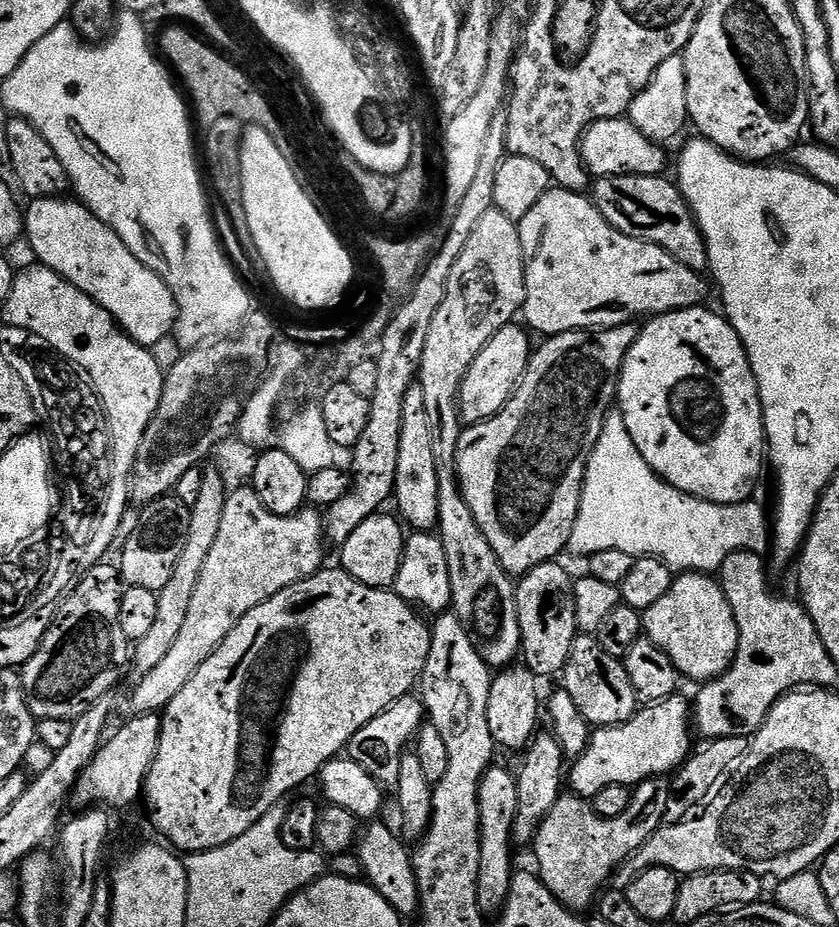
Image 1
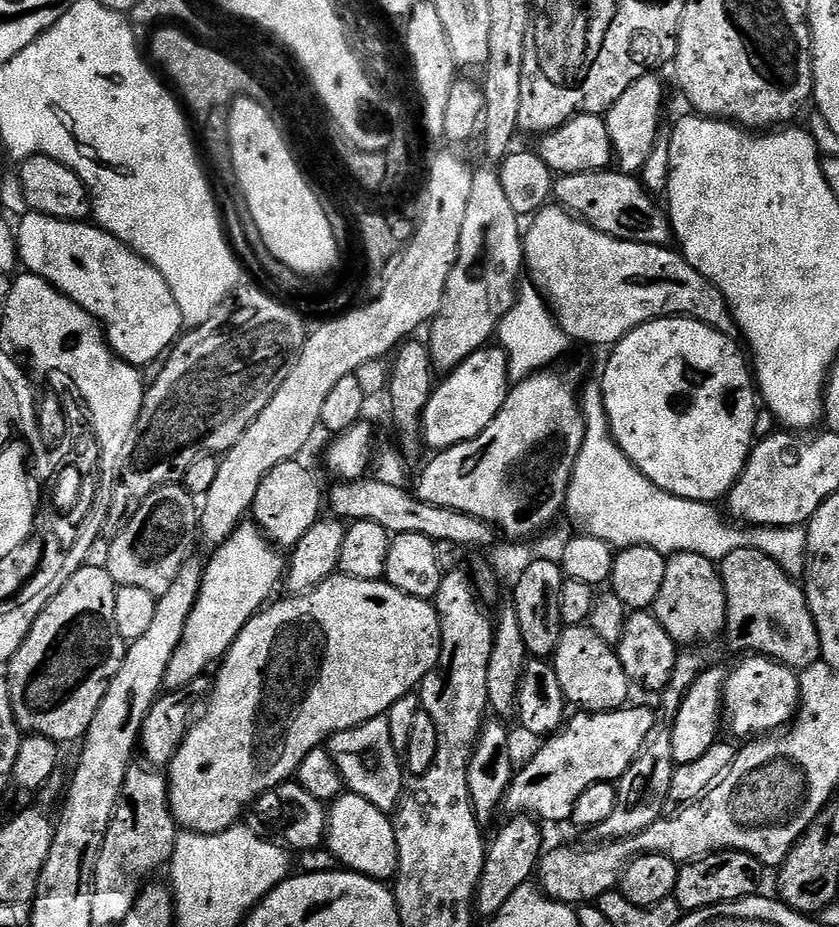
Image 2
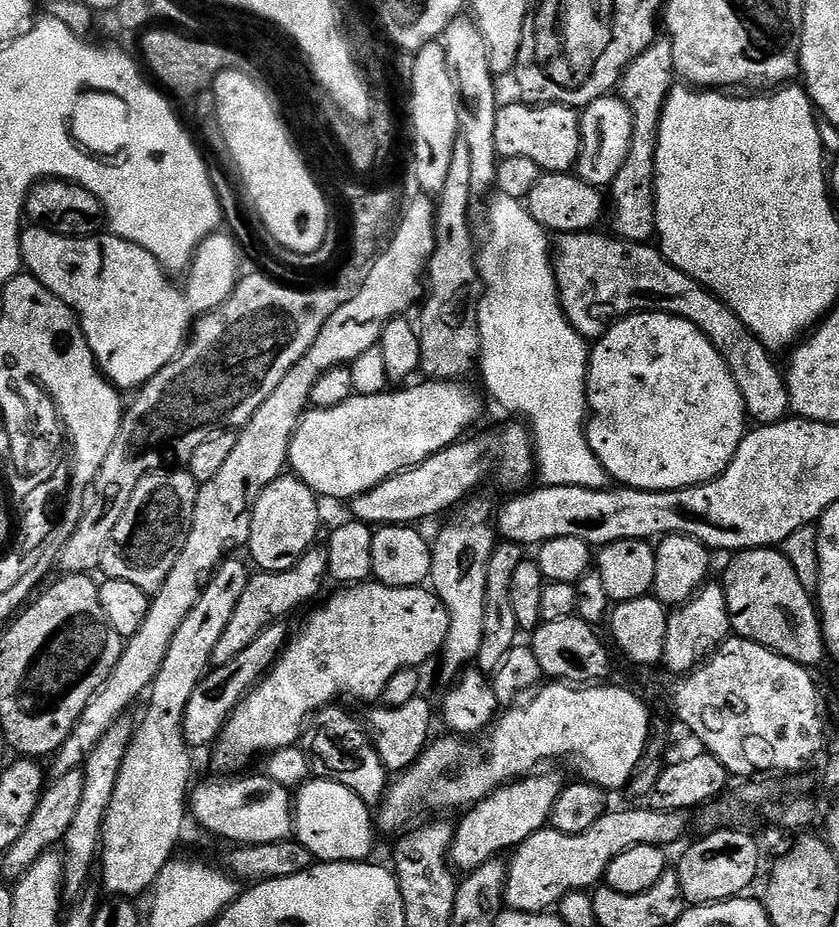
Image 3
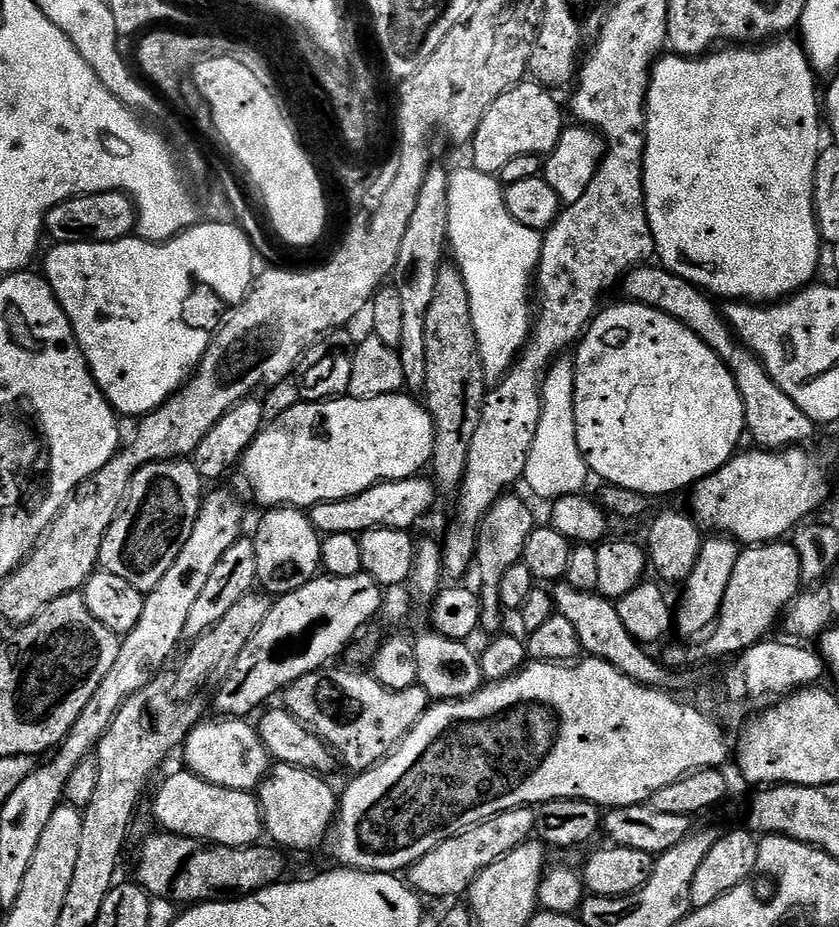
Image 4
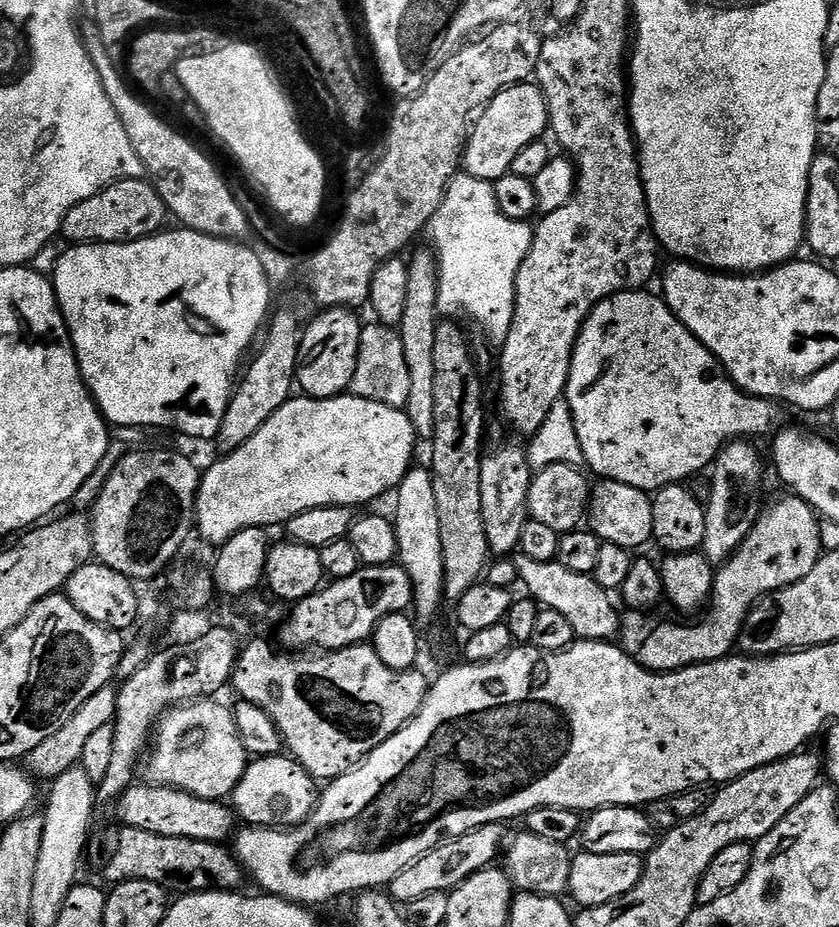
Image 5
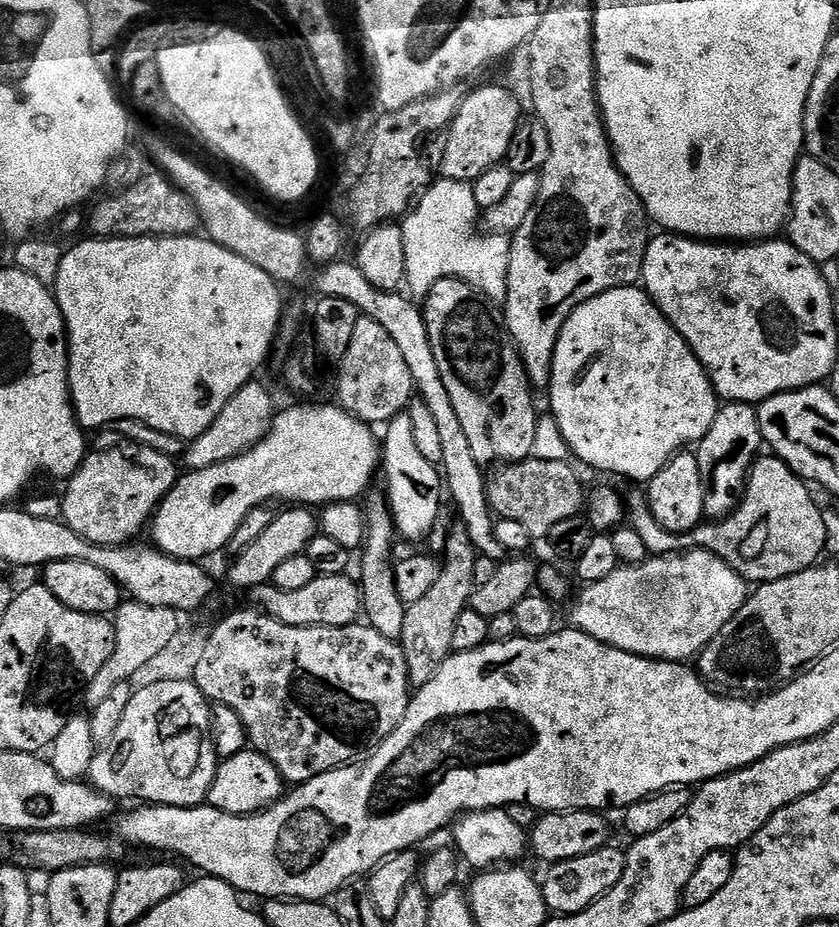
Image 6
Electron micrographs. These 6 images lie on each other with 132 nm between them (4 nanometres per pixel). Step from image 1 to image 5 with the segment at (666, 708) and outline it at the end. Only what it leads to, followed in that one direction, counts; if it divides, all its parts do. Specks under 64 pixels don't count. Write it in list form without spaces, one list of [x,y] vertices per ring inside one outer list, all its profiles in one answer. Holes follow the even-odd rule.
[[[483,824],[461,836],[453,836],[436,845],[435,848],[414,861],[409,868],[403,868],[390,882],[390,895],[393,901],[407,906],[412,899],[428,893],[447,894],[470,874],[489,867],[492,860],[501,855],[506,844],[505,825]]]

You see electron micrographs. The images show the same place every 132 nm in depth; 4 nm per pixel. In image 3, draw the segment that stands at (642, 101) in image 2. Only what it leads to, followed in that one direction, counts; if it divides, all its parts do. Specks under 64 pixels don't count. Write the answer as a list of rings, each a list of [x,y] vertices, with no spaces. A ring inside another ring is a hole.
[[[609,94],[590,102],[579,113],[580,118],[580,156],[576,160],[575,175],[582,182],[604,190],[618,178],[626,154],[630,154],[632,141],[632,115],[619,95]]]

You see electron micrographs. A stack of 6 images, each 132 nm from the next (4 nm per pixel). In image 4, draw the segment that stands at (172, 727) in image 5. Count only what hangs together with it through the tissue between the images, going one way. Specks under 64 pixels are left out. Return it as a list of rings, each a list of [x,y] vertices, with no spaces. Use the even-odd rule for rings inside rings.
[[[211,718],[196,725],[182,745],[187,771],[214,786],[255,793],[270,771],[270,757],[259,731],[244,718]]]

